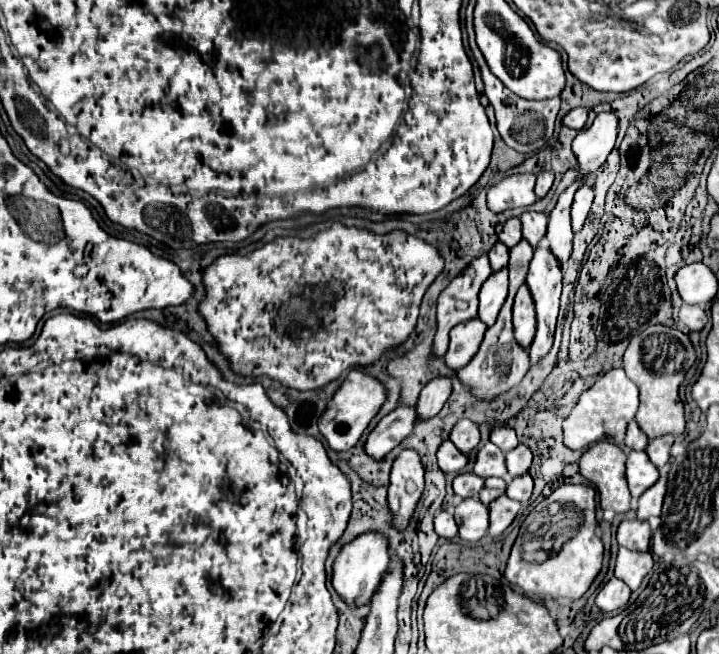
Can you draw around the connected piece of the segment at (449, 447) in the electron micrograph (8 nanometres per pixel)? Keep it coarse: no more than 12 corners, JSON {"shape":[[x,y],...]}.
{"shape":[[451,441],[437,451],[441,471],[459,473],[467,457]]}

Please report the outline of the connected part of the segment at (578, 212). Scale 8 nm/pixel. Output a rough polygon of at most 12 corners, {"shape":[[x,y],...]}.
{"shape":[[581,187],[571,205],[573,231],[581,231],[593,203],[593,189]]}

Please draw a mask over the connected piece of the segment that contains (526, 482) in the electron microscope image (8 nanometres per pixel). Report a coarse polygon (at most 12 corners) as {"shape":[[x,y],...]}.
{"shape":[[529,473],[511,479],[507,495],[527,503],[533,491]]}

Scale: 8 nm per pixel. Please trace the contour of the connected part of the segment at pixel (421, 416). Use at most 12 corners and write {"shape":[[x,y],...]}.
{"shape":[[447,377],[431,379],[415,405],[417,421],[435,417],[451,393]]}

